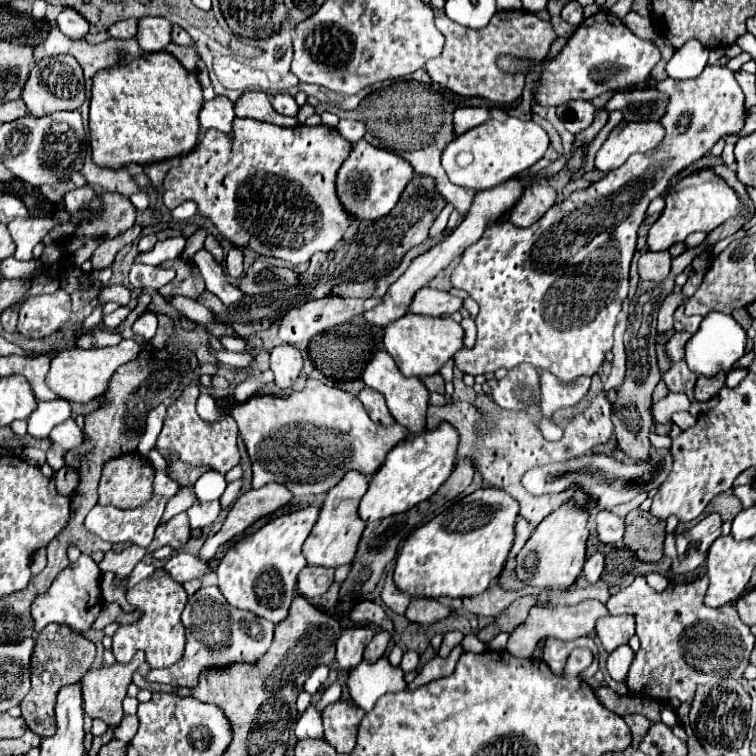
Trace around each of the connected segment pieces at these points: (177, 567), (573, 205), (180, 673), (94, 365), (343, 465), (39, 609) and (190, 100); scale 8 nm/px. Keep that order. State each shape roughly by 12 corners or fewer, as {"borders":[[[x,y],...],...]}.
{"borders":[[[180,552],[162,566],[172,580],[184,584],[202,578],[210,566]],[[726,66],[666,78],[666,136],[466,248],[454,356],[564,382],[612,350],[648,204],[736,134]],[[202,586],[182,612],[184,656],[146,682],[194,688],[202,670],[258,662],[272,622]],[[136,340],[52,358],[46,386],[68,402],[104,394],[140,354]],[[318,380],[232,406],[252,488],[326,494],[408,436]],[[86,554],[32,602],[34,634],[52,622],[86,634],[104,606]],[[152,52],[94,78],[92,158],[198,144],[202,86]]]}

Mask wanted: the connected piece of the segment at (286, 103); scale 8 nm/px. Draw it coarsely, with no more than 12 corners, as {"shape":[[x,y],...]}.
{"shape":[[276,94],[272,106],[284,116],[296,116],[298,104],[290,94]]}

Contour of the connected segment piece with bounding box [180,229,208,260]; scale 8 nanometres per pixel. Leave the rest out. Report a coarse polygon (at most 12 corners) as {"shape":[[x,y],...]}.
{"shape":[[198,229],[187,238],[183,260],[190,260],[204,247],[205,229]]}

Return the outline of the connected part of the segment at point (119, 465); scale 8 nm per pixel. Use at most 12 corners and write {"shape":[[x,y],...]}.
{"shape":[[142,454],[104,464],[98,502],[140,508],[154,468]]}

